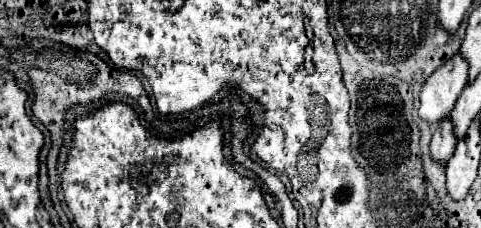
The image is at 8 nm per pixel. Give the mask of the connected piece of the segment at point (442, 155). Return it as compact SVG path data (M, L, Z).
M447 116L447 120L443 120L443 124L437 126L435 134L433 134L433 140L431 140L431 154L435 160L439 160L441 164L445 164L451 154L453 154L453 148L455 148L455 136L451 136L451 116Z

